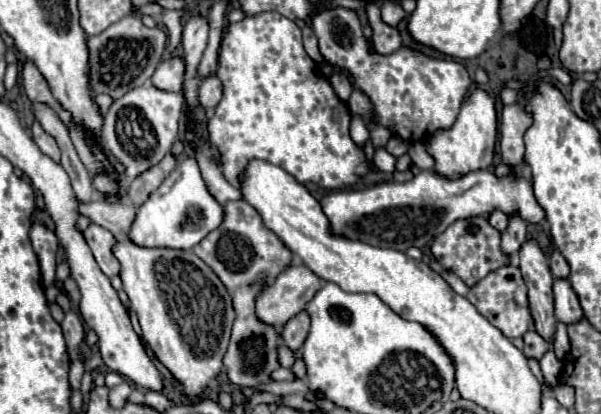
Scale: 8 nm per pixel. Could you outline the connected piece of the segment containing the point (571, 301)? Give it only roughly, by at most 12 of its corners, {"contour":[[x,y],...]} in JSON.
{"contour":[[555,279],[555,317],[571,325],[583,319],[567,279]]}

